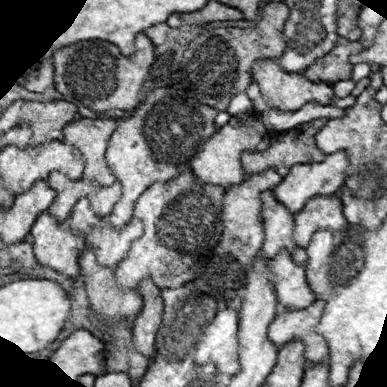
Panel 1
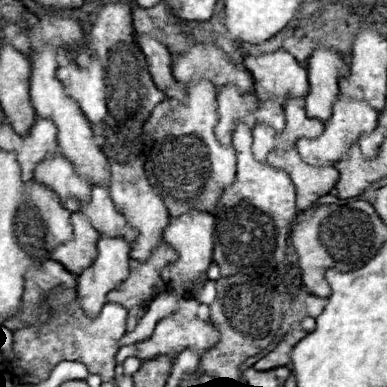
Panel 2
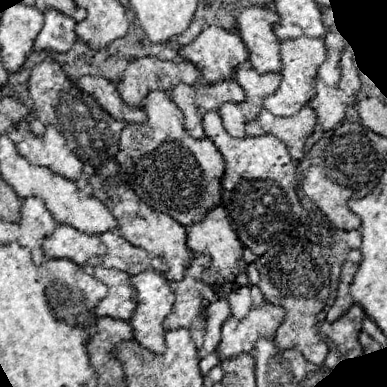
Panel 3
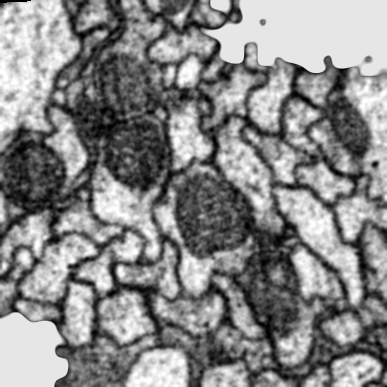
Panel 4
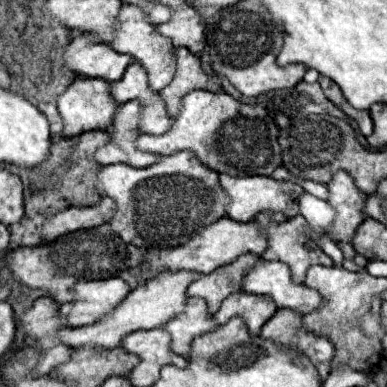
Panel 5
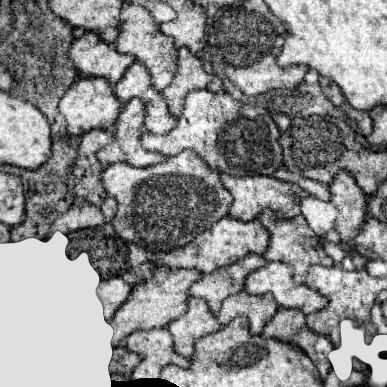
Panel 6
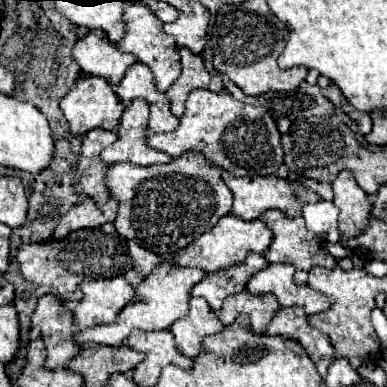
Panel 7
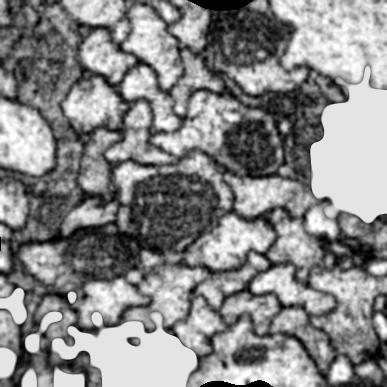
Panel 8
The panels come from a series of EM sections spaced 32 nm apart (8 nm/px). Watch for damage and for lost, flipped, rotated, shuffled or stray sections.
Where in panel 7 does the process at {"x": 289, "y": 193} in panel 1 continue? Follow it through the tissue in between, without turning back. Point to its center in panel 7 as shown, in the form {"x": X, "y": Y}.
{"x": 279, "y": 280}

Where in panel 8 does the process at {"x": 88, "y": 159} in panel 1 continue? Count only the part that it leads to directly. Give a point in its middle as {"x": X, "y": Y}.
{"x": 197, "y": 76}

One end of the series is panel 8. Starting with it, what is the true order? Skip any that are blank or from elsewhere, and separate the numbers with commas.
8, 7, 6, 5, 4, 3, 2, 1

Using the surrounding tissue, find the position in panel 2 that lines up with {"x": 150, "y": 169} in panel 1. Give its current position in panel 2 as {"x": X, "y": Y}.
{"x": 243, "y": 189}

